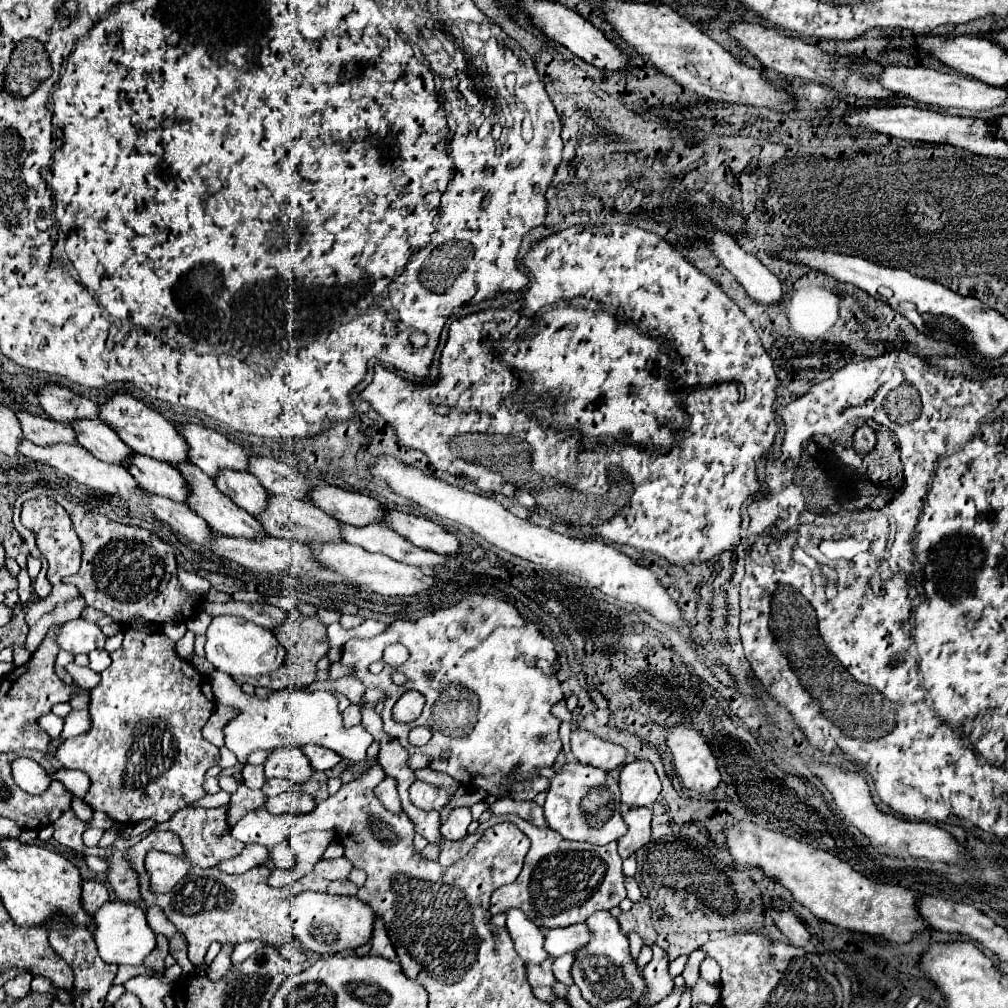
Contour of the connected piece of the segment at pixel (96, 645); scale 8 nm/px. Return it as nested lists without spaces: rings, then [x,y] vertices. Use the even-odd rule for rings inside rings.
[[[71,620],[61,628],[57,638],[61,650],[77,654],[89,654],[91,650],[103,650],[107,636],[101,632],[97,624],[85,620]]]

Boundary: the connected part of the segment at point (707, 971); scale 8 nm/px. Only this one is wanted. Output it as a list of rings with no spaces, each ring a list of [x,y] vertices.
[[[709,956],[701,962],[701,978],[713,986],[719,984],[719,964]]]

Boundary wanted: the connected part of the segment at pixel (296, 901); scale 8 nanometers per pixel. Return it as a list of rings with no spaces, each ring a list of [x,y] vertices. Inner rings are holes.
[[[301,892],[297,898],[287,900],[291,930],[299,942],[311,952],[331,956],[343,950],[353,950],[371,940],[377,916],[371,906],[357,900],[355,896],[331,896],[327,892]]]

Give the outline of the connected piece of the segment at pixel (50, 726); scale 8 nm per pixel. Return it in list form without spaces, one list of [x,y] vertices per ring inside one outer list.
[[[52,712],[44,715],[39,720],[39,726],[51,737],[56,739],[63,729],[64,719],[57,717]]]

